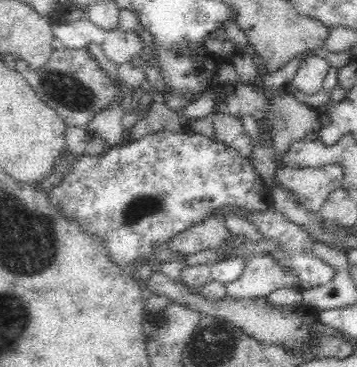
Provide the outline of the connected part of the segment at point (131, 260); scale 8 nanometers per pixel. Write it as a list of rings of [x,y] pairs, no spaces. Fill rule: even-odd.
[[[162,130],[152,134],[147,134],[146,136],[137,140],[127,141],[120,146],[112,146],[112,148],[110,148],[107,153],[93,156],[83,153],[74,161],[73,167],[64,175],[61,181],[58,181],[58,183],[61,183],[61,185],[59,185],[59,187],[53,187],[53,189],[51,189],[51,193],[49,193],[49,201],[51,201],[51,203],[53,203],[55,207],[59,207],[59,209],[63,211],[63,215],[67,215],[69,219],[73,219],[73,221],[77,222],[77,224],[79,224],[79,226],[81,226],[81,228],[86,231],[87,236],[99,236],[104,244],[104,252],[108,255],[108,259],[116,267],[127,267],[127,265],[133,265],[137,261],[142,260],[151,262],[155,267],[157,267],[160,264],[152,257],[153,248],[166,247],[165,244],[167,244],[173,236],[178,235],[181,231],[187,229],[187,227],[193,226],[193,223],[199,222],[201,221],[201,219],[205,219],[205,217],[209,216],[212,213],[212,208],[231,205],[231,207],[241,207],[241,209],[247,209],[248,213],[245,213],[245,218],[243,219],[248,221],[251,225],[255,226],[255,228],[259,231],[259,234],[261,234],[261,239],[253,242],[247,240],[244,235],[235,235],[234,233],[232,233],[232,236],[229,240],[226,240],[223,244],[220,244],[219,246],[213,248],[215,253],[222,254],[222,257],[224,256],[223,258],[218,258],[216,261],[213,261],[213,263],[209,263],[208,265],[193,265],[193,267],[185,267],[183,269],[183,271],[180,273],[180,280],[185,285],[191,288],[197,288],[209,282],[219,282],[225,285],[226,283],[231,283],[232,281],[239,279],[243,271],[245,271],[245,267],[247,267],[248,258],[246,257],[246,259],[242,259],[242,257],[239,257],[238,255],[225,255],[227,255],[230,250],[239,248],[242,244],[258,244],[258,242],[268,240],[275,242],[275,244],[277,244],[277,248],[274,251],[261,255],[269,255],[276,262],[276,265],[278,265],[278,267],[282,267],[284,271],[285,269],[289,269],[291,271],[291,274],[295,276],[295,285],[291,286],[295,286],[303,291],[307,288],[316,288],[317,286],[325,285],[334,278],[335,269],[332,267],[332,265],[325,263],[325,261],[319,259],[319,257],[313,254],[315,241],[308,234],[308,232],[304,231],[300,225],[289,221],[282,213],[279,213],[277,210],[268,210],[269,207],[273,206],[270,189],[258,176],[258,173],[254,170],[252,162],[239,154],[239,152],[237,150],[234,150],[233,147],[226,146],[218,140],[209,139],[209,137],[198,134],[195,131],[194,133],[173,133],[169,130]]]

